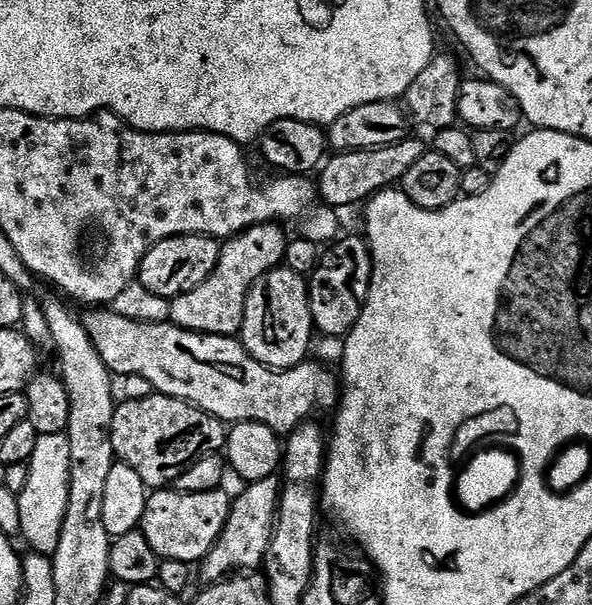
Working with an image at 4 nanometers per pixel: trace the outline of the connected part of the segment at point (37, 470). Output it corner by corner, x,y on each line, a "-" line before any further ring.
67,433
42,434
38,444
34,444
34,456
26,465
26,488
18,496
20,530
35,553
51,556
58,548
70,492
70,440

